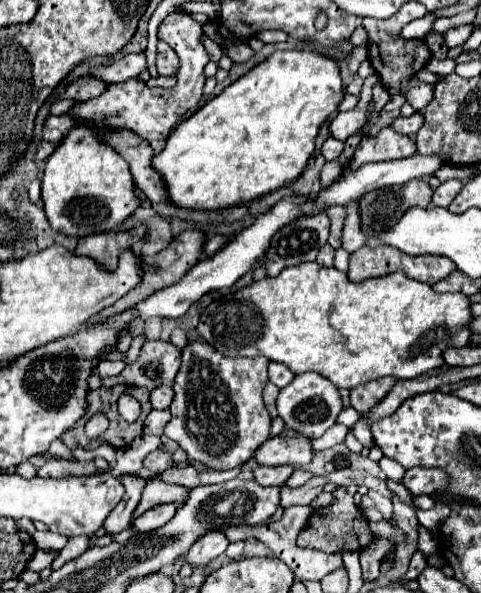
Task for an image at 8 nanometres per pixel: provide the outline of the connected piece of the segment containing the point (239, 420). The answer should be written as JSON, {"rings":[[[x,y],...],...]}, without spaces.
{"rings":[[[202,339],[190,341],[182,349],[182,369],[172,385],[172,419],[164,435],[178,441],[190,461],[198,461],[210,469],[224,471],[244,465],[258,445],[270,439],[272,417],[262,401],[268,363],[266,357],[226,357]]]}

